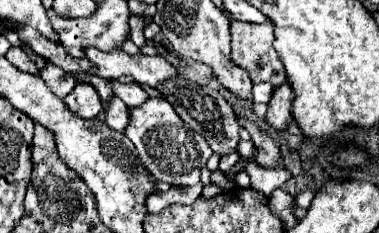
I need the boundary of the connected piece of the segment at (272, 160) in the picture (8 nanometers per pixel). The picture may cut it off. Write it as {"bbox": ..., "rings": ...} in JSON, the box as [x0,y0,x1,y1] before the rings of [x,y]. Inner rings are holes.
{"bbox":[240,118,282,168],"rings":[[[240,118],[240,126],[248,128],[252,134],[252,142],[258,148],[256,162],[266,168],[278,168],[282,164],[282,154],[280,154],[280,148],[274,144],[274,140],[266,132],[258,130],[258,126],[246,118]]]}

